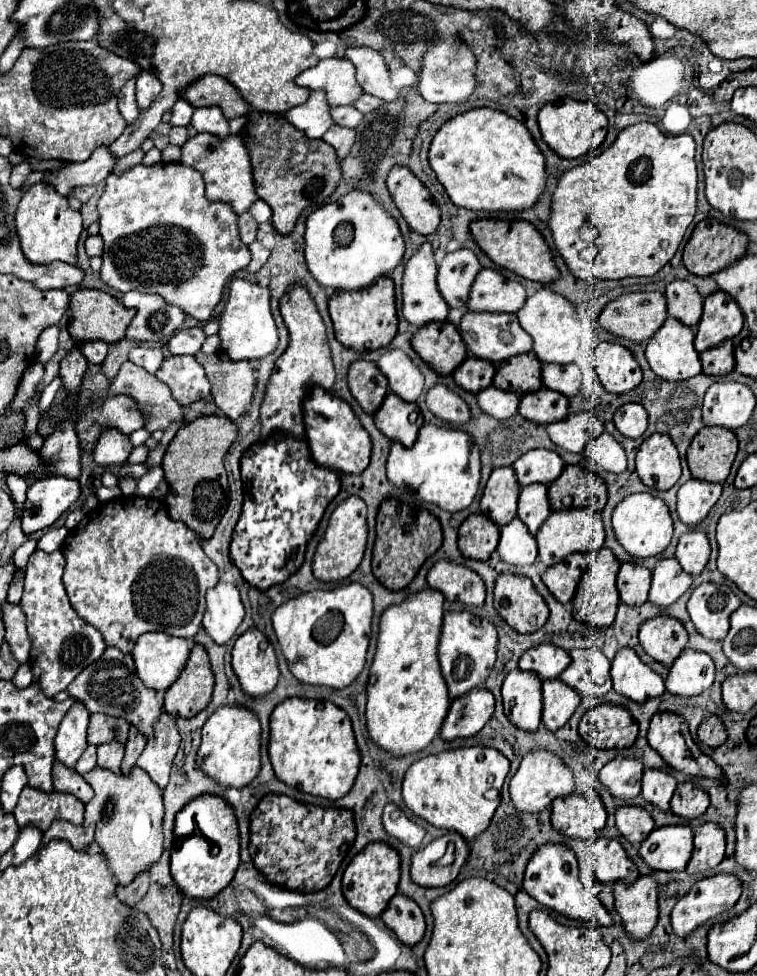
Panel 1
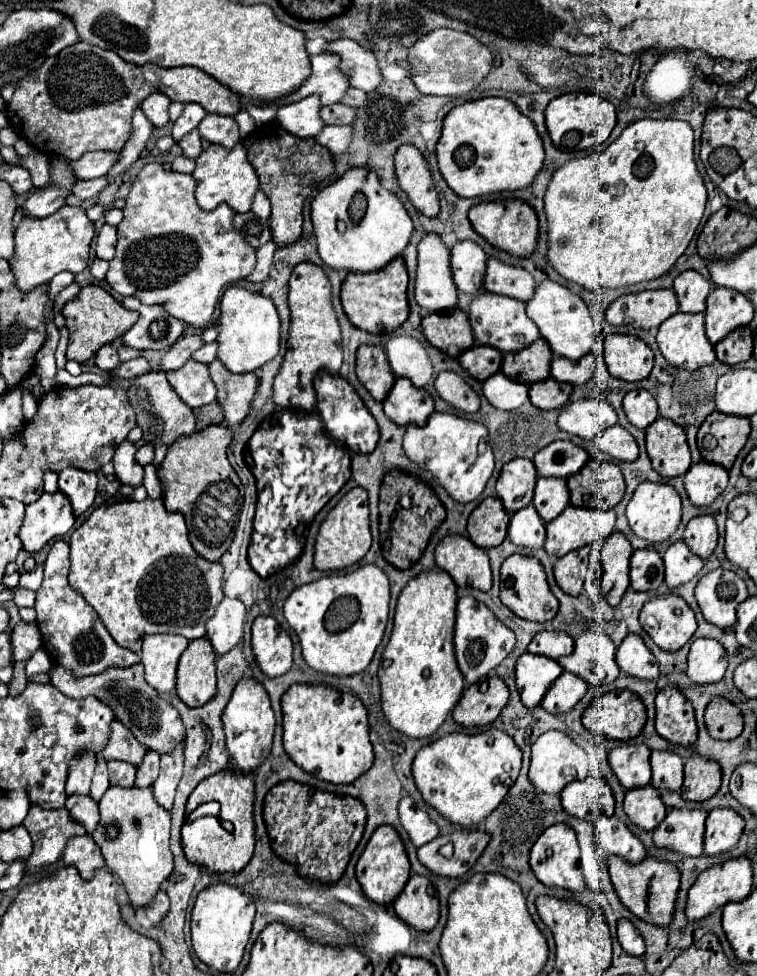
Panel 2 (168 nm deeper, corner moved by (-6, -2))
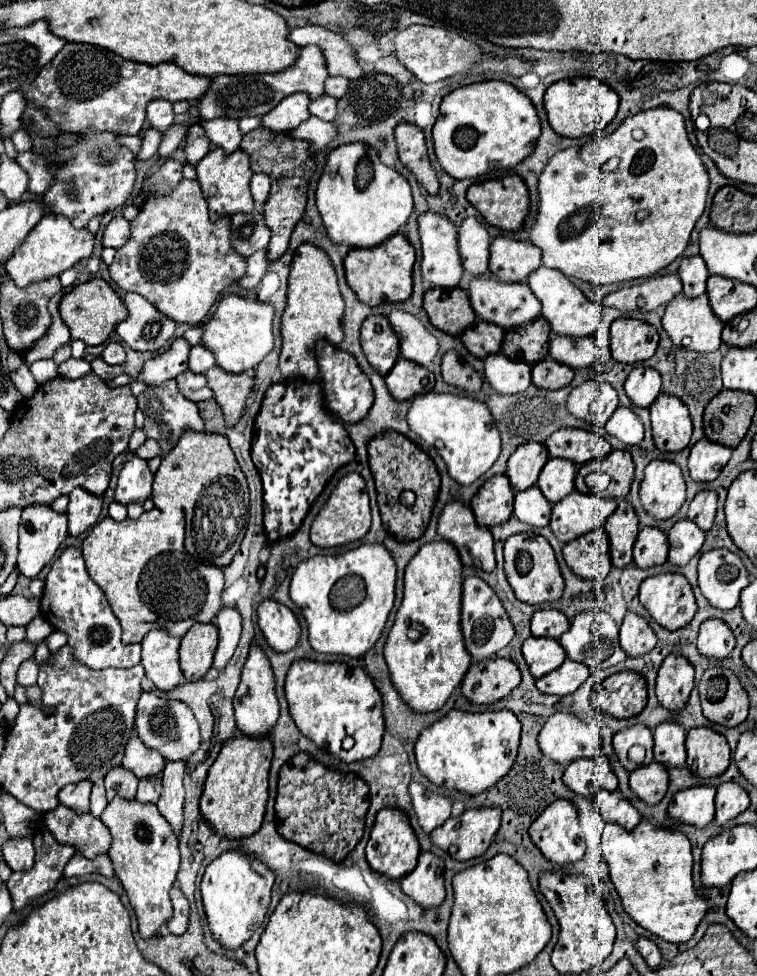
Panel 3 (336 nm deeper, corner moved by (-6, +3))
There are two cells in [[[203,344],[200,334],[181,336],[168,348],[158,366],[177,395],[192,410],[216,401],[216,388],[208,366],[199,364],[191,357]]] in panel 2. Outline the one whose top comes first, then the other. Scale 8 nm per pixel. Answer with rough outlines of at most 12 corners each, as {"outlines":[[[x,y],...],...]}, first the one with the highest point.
{"outlines":[[[200,334],[181,336],[168,348],[158,370],[182,369],[203,347]],[[189,359],[166,373],[194,410],[216,401],[208,366]]]}

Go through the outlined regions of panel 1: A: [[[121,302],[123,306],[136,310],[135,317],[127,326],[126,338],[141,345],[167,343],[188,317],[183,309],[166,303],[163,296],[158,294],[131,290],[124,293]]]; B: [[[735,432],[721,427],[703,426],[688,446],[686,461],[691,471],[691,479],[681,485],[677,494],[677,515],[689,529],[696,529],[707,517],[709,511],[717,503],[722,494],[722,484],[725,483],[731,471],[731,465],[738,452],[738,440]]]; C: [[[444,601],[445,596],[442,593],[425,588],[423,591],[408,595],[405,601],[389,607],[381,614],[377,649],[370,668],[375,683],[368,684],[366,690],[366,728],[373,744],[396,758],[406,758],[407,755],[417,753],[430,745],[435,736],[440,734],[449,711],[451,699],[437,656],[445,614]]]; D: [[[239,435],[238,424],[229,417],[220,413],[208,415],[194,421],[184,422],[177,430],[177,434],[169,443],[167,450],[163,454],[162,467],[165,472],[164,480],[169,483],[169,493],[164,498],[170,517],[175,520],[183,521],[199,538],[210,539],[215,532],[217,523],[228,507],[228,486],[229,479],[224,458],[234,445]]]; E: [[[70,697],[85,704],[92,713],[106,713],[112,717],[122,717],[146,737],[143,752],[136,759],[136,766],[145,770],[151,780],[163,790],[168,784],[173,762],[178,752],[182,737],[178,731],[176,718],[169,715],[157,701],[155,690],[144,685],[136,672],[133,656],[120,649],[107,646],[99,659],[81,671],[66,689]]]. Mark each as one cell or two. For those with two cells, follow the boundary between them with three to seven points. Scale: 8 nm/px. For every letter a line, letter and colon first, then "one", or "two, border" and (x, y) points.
A: one
B: two, border (692, 478), (707, 482), (721, 484)
C: one
D: one
E: two, border (163, 709), (155, 719), (151, 733), (146, 737)

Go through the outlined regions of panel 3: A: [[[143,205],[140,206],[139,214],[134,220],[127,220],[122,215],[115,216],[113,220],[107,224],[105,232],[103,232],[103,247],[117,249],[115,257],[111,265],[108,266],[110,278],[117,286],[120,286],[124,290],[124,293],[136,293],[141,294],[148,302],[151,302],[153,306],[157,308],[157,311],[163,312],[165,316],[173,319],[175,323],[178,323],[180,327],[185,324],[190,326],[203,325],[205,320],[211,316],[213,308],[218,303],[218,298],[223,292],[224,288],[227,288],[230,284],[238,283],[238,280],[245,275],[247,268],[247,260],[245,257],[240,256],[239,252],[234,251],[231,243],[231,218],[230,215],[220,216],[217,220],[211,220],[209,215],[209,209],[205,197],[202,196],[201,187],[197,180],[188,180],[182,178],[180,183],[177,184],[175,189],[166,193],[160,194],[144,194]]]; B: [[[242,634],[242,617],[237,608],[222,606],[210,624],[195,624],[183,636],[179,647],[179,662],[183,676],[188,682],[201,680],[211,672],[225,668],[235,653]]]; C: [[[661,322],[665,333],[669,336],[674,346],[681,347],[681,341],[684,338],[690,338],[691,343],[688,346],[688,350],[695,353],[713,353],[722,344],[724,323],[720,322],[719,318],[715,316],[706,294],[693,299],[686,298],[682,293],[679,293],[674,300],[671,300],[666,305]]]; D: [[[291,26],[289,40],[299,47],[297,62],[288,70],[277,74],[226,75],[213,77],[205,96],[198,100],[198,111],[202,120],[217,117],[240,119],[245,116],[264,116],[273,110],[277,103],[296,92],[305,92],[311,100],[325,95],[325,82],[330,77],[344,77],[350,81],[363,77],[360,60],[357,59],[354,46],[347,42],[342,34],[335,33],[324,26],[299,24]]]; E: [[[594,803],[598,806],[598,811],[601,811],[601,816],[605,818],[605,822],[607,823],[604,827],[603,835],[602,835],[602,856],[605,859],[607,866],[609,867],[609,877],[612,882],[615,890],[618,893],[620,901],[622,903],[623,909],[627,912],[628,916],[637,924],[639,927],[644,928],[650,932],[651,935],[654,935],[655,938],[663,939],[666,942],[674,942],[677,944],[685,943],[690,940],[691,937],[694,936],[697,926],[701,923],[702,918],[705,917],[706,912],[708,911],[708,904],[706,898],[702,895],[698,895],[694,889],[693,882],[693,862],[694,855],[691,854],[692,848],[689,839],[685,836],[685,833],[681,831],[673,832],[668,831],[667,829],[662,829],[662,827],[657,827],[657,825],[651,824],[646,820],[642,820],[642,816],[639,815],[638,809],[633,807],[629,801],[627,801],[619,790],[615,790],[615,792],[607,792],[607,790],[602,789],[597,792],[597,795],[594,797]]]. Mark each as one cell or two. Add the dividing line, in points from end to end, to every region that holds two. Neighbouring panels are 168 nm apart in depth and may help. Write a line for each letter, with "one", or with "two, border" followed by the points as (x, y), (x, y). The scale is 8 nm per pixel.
A: two, border (130, 221), (129, 237), (117, 249)
B: two, border (213, 622), (217, 630), (217, 644), (211, 667), (213, 671)
C: one
D: two, border (299, 48), (309, 44), (316, 45), (322, 51), (325, 68), (330, 76)
E: two, border (642, 821), (632, 830), (628, 830), (614, 822), (607, 823)

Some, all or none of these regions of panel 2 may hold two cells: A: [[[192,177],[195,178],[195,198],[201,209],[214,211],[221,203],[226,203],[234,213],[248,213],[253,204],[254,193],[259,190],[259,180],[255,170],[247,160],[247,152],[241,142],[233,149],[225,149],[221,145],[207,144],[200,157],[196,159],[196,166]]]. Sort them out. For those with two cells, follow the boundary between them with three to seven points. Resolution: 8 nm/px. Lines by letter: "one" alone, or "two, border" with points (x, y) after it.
A: one

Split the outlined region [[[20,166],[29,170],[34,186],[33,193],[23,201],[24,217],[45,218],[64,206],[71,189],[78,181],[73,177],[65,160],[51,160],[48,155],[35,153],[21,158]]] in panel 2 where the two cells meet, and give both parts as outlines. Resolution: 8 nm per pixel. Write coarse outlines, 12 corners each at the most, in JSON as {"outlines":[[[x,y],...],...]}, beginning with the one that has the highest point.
{"outlines":[[[37,152],[21,158],[29,170],[36,189],[49,186],[48,155]],[[51,160],[49,186],[23,201],[24,217],[41,219],[64,206],[78,181],[65,160]]]}

